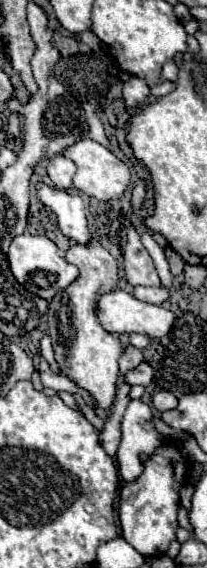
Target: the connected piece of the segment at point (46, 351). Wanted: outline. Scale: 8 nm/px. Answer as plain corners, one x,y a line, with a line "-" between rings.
44,335
40,341
40,353
49,363
51,370
56,374
60,374
59,366
55,360
51,339
48,335

